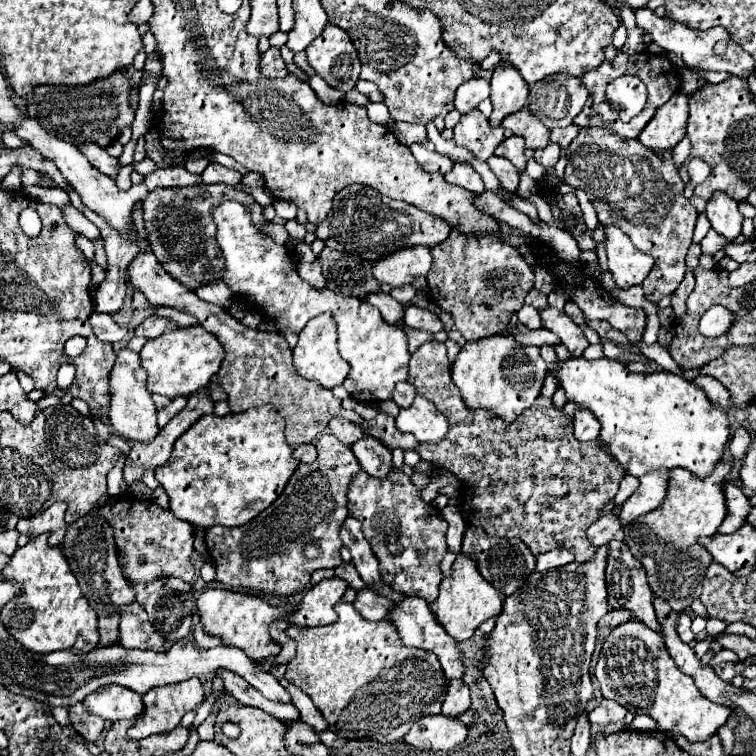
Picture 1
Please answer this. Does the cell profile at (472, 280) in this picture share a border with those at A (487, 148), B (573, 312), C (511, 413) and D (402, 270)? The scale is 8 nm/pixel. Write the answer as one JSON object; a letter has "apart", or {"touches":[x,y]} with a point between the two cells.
{"A":"apart","B":"apart","C":{"touches":[486,337]},"D":{"touches":[431,263]}}

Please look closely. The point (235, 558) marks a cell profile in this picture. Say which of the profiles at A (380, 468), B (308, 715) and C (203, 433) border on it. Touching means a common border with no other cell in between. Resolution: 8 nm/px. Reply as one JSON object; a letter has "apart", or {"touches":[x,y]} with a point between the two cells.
{"A":{"touches":[355,457]},"B":"apart","C":{"touches":[260,512]}}

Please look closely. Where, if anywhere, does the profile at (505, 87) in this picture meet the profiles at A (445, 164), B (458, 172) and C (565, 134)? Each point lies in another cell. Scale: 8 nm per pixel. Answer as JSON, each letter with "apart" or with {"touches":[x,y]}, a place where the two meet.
{"A":"apart","B":"apart","C":"apart"}

